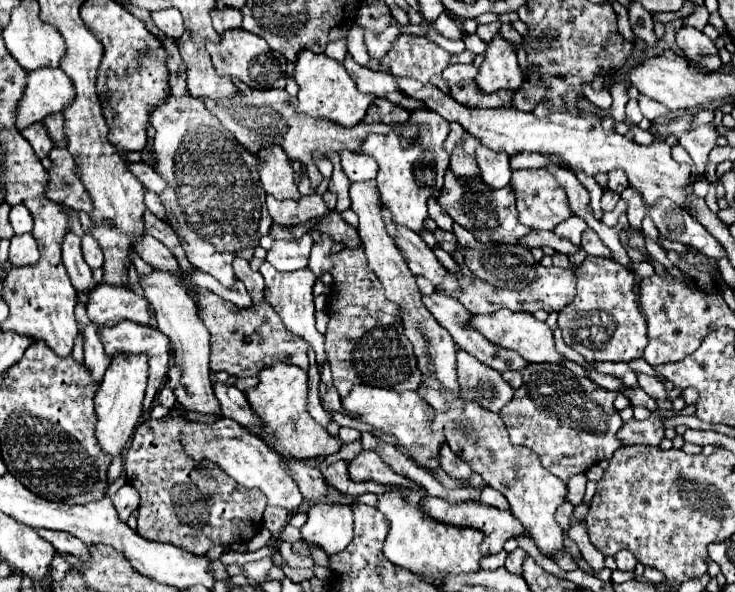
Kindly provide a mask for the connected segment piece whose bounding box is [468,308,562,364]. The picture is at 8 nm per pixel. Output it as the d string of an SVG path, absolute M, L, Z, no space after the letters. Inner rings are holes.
M498 310L494 314L472 314L468 326L478 330L488 342L518 352L528 362L560 362L562 356L554 348L554 334L544 322L538 322L528 312L512 312L512 310Z

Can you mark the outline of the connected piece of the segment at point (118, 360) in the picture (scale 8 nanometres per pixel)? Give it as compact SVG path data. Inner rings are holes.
M116 352L112 356L112 364L108 366L104 380L96 392L96 414L98 414L98 424L96 424L96 438L102 444L102 450L118 456L128 440L132 438L132 432L142 416L142 402L144 402L144 392L146 392L146 378L148 378L148 356L146 354L122 354Z

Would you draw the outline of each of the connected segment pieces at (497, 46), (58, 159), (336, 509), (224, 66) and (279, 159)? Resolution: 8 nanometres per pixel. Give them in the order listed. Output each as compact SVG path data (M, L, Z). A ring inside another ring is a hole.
M498 34L486 50L486 60L480 66L480 74L476 84L482 92L496 92L496 90L520 90L524 82L522 70L518 66L516 54L510 50L510 44Z
M56 148L50 154L52 158L52 168L50 168L50 188L48 188L48 198L52 202L64 204L74 208L76 212L92 212L92 200L86 192L86 188L80 184L78 176L74 174L74 162L68 150Z
M314 504L308 512L308 522L300 528L302 538L320 546L326 554L344 550L352 534L352 508L344 504Z
M244 28L226 30L218 44L208 42L208 52L218 74L228 74L232 78L240 78L250 88L272 88L278 78L282 78L286 68L286 58L274 50L270 50L268 42Z
M276 144L272 146L266 146L266 148L260 148L256 158L260 160L258 164L258 176L264 184L264 190L268 194L272 194L276 200L286 200L286 198L292 198L292 200L298 200L298 186L294 184L294 168L290 166L290 160L286 156L286 152L282 152L282 148L278 148Z

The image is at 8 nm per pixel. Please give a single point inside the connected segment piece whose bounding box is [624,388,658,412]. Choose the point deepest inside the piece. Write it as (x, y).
(638, 398)

